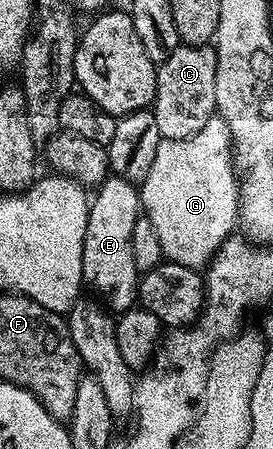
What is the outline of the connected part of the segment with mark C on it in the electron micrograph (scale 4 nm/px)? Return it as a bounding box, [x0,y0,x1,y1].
[152,44,216,139]

